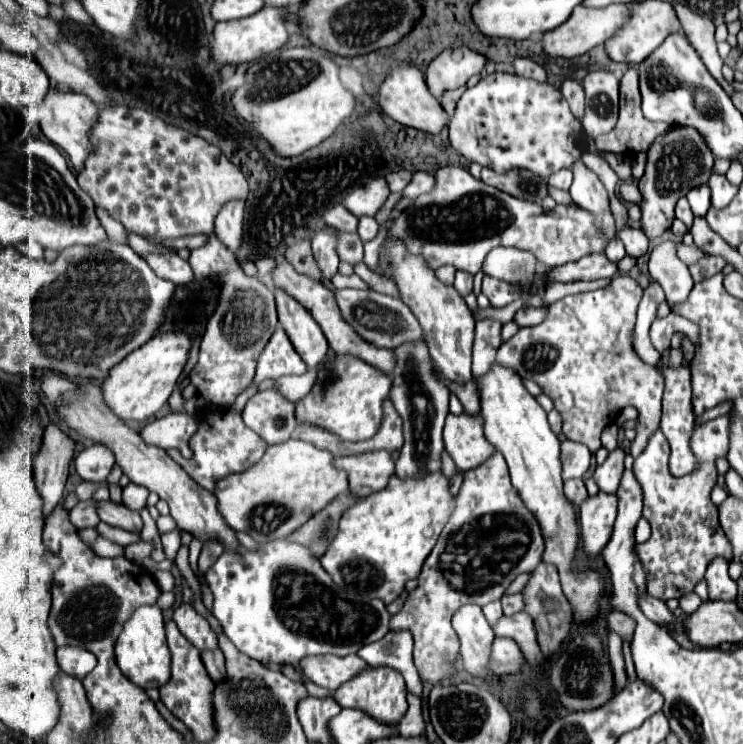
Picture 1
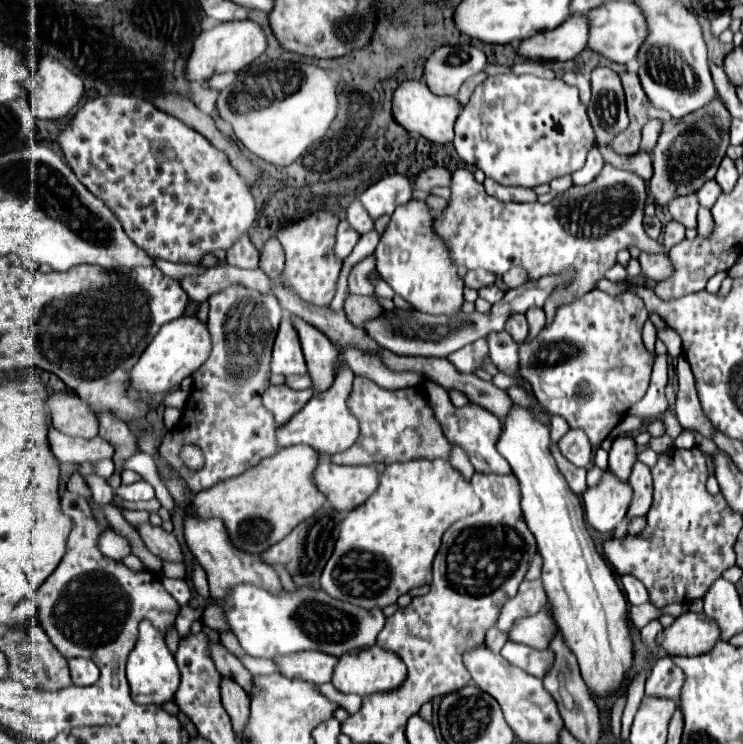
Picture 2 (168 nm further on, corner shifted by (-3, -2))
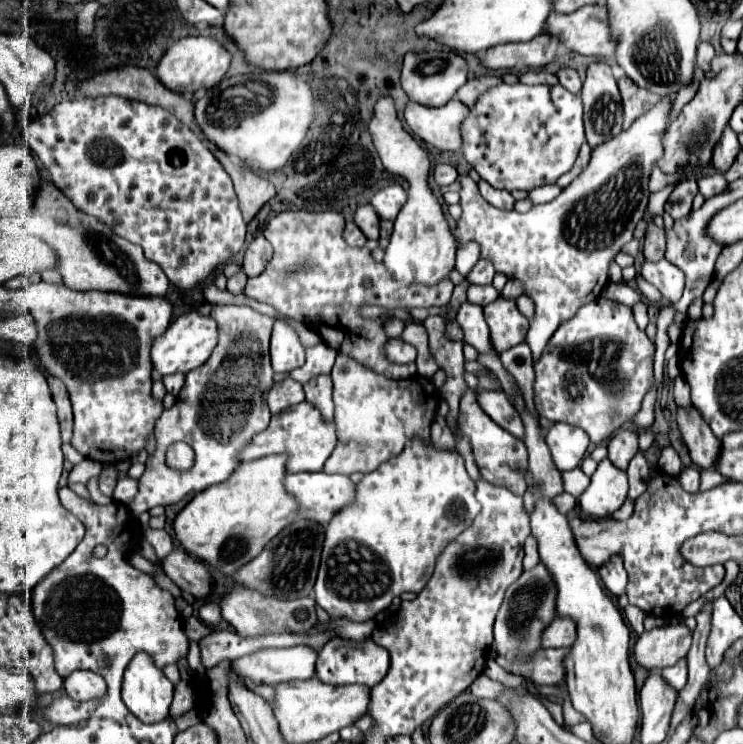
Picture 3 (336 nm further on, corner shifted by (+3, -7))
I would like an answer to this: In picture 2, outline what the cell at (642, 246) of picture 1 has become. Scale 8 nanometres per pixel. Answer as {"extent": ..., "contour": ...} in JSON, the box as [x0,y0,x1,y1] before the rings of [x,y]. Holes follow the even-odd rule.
{"extent":[639,252,673,282],"contour":[[[643,252],[639,256],[639,262],[641,262],[643,276],[649,278],[649,280],[661,282],[661,280],[671,278],[671,274],[673,274],[673,264],[669,264],[667,254],[647,254],[647,252]]]}

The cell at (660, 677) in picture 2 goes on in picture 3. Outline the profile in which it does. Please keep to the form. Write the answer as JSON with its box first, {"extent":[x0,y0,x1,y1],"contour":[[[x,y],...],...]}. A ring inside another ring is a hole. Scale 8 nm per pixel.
{"extent":[661,659,687,691],"contour":[[[685,659],[679,661],[679,663],[673,665],[673,667],[665,667],[665,669],[661,671],[661,675],[663,675],[663,679],[667,681],[667,685],[673,687],[675,691],[683,689],[683,685],[685,685],[685,681],[687,681],[687,663],[685,663]]]}

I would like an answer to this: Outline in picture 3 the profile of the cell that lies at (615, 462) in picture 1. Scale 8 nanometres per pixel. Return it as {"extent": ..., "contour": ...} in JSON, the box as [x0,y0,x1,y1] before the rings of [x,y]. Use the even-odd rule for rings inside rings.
{"extent":[609,431,639,471],"contour":[[[619,431],[609,441],[609,461],[619,467],[621,471],[627,469],[633,455],[639,451],[637,447],[637,433],[635,431]]]}

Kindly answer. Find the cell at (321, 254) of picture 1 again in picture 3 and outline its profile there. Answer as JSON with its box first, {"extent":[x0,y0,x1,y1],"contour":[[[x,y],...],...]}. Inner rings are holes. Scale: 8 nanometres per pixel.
{"extent":[343,221,367,247],"contour":[[[349,221],[349,223],[345,225],[343,239],[345,239],[345,243],[347,243],[347,245],[351,245],[351,247],[363,247],[363,245],[365,245],[365,241],[367,241],[367,239],[363,237],[361,229],[359,229],[353,221]]]}

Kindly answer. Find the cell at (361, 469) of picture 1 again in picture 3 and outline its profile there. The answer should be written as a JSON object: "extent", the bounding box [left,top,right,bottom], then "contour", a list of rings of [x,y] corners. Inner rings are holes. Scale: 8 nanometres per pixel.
{"extent":[285,471,355,525],"contour":[[[325,471],[291,473],[285,477],[285,485],[289,493],[293,493],[295,499],[299,501],[301,517],[319,521],[321,525],[327,525],[337,511],[341,511],[345,505],[351,505],[355,501],[355,483],[347,475],[329,475]]]}

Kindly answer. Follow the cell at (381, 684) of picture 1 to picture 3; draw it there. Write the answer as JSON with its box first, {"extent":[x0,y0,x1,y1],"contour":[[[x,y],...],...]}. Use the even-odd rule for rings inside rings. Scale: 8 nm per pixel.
{"extent":[317,637,391,689],"contour":[[[335,637],[335,639],[329,639],[319,653],[317,677],[327,685],[355,685],[357,683],[371,689],[383,681],[383,677],[389,671],[389,665],[391,665],[391,659],[389,659],[387,649],[375,645],[371,639],[361,641],[361,643],[357,641],[349,643]]]}

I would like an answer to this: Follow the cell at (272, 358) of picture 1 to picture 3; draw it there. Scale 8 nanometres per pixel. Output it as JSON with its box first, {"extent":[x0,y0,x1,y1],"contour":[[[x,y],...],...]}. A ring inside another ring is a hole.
{"extent":[271,321,305,373],"contour":[[[275,321],[271,335],[271,365],[275,373],[289,373],[305,363],[305,349],[299,341],[297,331],[283,323]]]}

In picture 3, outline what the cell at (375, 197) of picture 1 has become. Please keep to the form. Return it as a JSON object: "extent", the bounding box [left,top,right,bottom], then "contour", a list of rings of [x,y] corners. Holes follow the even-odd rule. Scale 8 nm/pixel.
{"extent":[371,183,407,219],"contour":[[[393,183],[393,185],[387,185],[383,187],[381,191],[377,191],[371,201],[373,209],[377,211],[377,215],[381,219],[395,219],[397,213],[401,211],[401,207],[407,203],[407,193],[403,191],[403,187],[399,183]]]}

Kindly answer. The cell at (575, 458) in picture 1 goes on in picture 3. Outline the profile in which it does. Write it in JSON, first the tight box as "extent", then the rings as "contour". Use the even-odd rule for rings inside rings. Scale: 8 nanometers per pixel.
{"extent":[547,423,589,471],"contour":[[[555,423],[547,433],[547,445],[555,459],[555,465],[559,465],[561,471],[571,471],[581,465],[589,447],[589,437],[579,427]]]}

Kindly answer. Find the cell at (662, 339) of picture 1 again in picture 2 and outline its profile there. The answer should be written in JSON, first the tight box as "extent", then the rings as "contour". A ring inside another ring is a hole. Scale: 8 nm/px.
{"extent":[628,354,668,420],"contour":[[[668,354],[657,355],[645,398],[631,407],[628,414],[653,420],[657,418],[657,414],[667,410],[667,398],[665,398],[665,386],[668,384],[667,356]]]}

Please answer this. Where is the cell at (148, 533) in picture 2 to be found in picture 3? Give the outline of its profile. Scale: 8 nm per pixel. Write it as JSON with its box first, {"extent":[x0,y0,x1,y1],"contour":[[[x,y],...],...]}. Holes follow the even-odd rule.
{"extent":[161,549,211,599],"contour":[[[173,549],[161,561],[167,577],[183,591],[189,591],[193,597],[203,599],[211,591],[211,575],[207,567],[181,549]]]}

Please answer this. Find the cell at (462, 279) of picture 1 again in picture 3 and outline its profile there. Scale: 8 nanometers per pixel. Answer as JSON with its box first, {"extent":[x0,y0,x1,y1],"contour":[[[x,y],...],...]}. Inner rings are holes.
{"extent":[467,259,495,285],"contour":[[[479,259],[479,261],[475,263],[475,267],[469,271],[467,281],[469,281],[471,285],[491,285],[491,283],[493,283],[493,277],[495,277],[495,269],[493,269],[491,261]]]}

